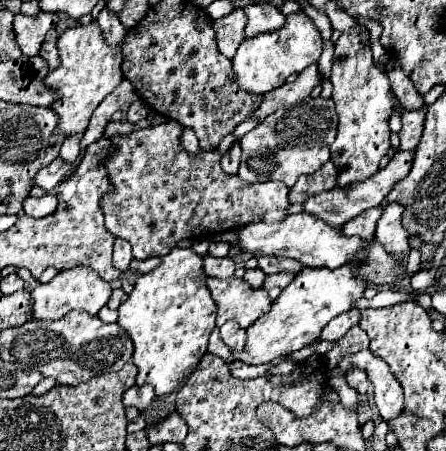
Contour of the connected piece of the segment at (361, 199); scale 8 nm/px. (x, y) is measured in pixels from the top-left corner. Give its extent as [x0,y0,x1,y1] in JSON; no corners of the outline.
[305,150,413,226]

